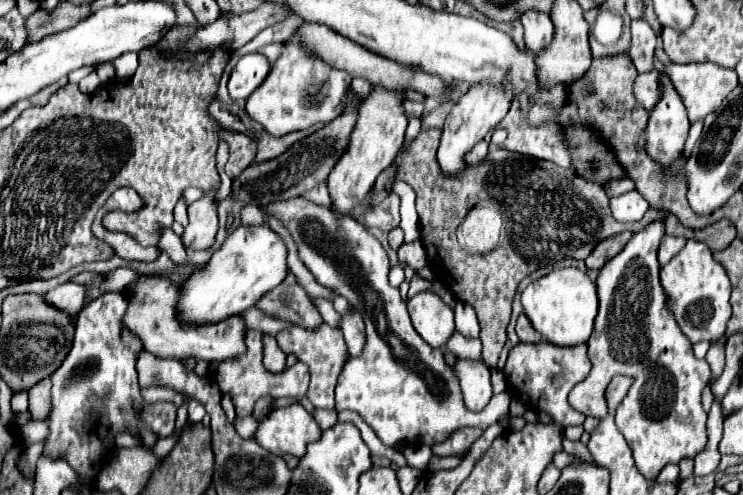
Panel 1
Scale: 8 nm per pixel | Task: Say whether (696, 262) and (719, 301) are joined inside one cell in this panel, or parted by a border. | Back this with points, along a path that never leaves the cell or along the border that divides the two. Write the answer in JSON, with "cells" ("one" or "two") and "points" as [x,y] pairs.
{"cells":"one","points":[[702,278]]}

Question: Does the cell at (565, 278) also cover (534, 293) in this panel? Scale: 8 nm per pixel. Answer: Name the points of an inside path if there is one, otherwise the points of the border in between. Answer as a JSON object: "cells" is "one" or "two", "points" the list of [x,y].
{"cells":"one","points":[[549,293]]}

